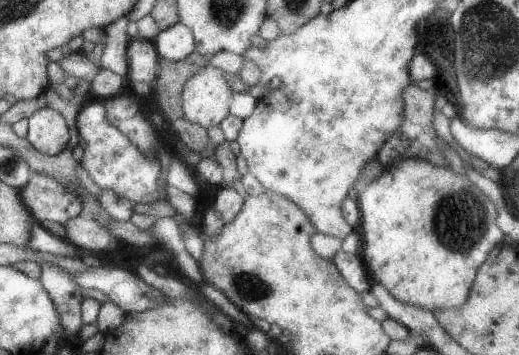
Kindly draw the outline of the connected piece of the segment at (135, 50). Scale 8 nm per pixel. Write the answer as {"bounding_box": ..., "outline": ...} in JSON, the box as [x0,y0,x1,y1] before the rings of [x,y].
{"bounding_box":[126,39,160,84],"outline":[[[130,39],[126,50],[128,73],[130,84],[134,82],[150,83],[157,72],[157,64],[160,60],[152,41],[144,39]]]}

